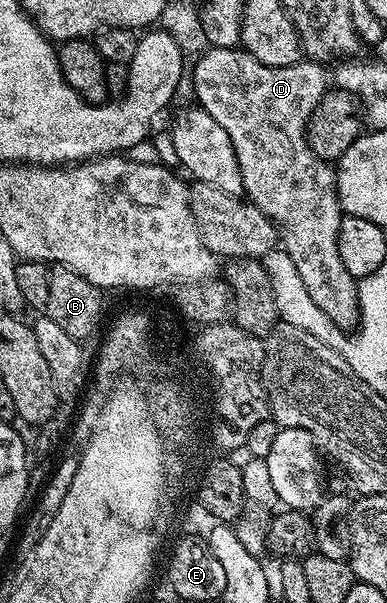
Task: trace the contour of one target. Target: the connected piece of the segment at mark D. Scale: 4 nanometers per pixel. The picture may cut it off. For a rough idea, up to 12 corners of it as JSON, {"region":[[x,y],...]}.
{"region":[[212,47],[190,69],[244,193],[337,330],[360,320],[338,255],[336,171],[308,120],[319,61]]}

